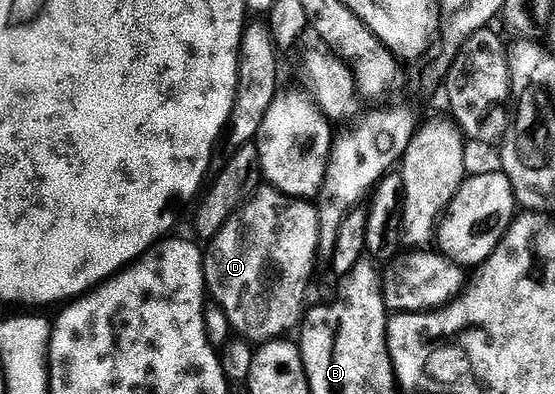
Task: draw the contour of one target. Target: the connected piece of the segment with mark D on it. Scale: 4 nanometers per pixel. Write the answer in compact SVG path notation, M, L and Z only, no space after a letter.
M266 184L263 187L243 201L237 212L220 228L218 235L209 243L210 250L208 246L204 254L209 297L218 301L231 328L239 330L237 333L243 339L254 344L281 339L278 330L282 330L282 326L294 330L299 325L294 320L294 310L298 310L298 301L304 297L302 285L309 280L318 253L317 209L309 201L290 197L274 186Z

